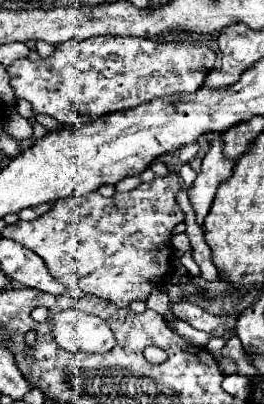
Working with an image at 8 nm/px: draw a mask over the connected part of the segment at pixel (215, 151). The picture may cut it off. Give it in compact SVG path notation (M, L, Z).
M215 139L211 143L209 153L203 157L203 165L201 165L201 171L197 173L197 179L193 181L191 187L187 187L189 201L193 205L199 227L203 227L205 215L209 213L211 199L215 197L219 183L225 181L229 173L233 173L233 161L229 161L227 157L221 157L221 141Z

